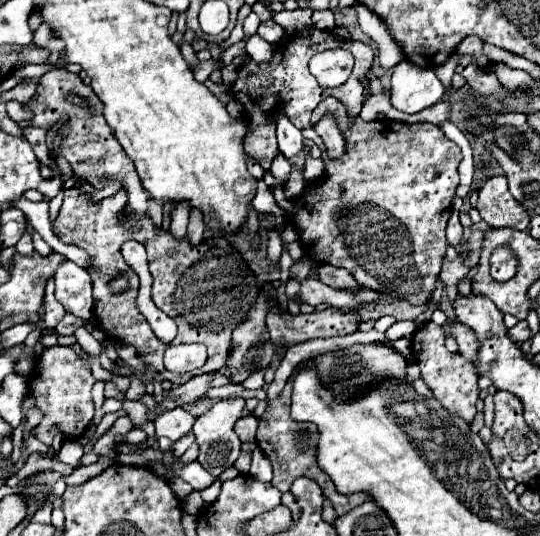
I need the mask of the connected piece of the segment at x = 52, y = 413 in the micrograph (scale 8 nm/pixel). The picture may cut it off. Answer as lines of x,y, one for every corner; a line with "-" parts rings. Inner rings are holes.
46,347
40,355
34,375
28,379
30,395
36,399
36,407
42,411
42,421
34,429
34,435
46,445
52,447
50,429
58,427
58,431
66,439
80,439
94,417
94,401
92,401
92,385
96,379
92,377
90,367
84,365
80,355
74,353
70,347

